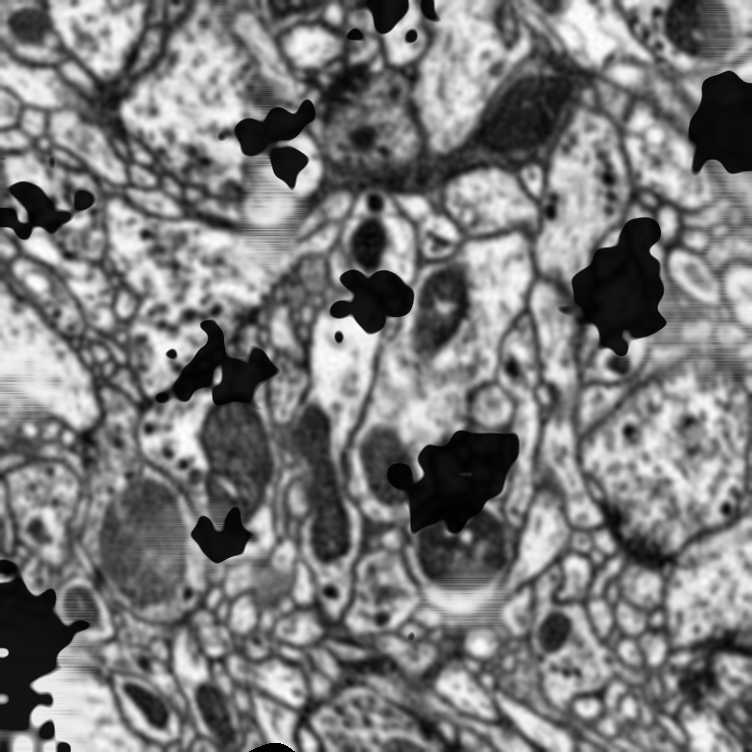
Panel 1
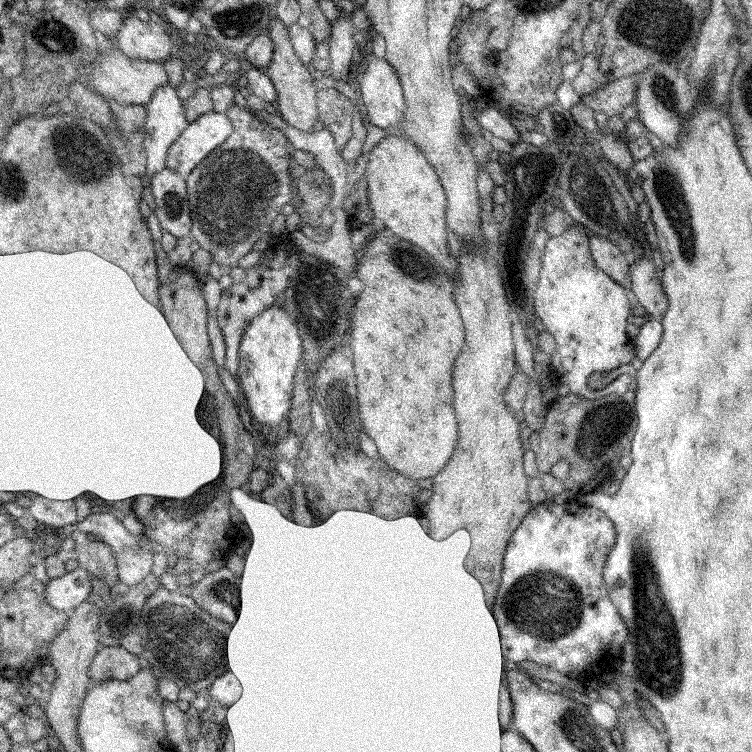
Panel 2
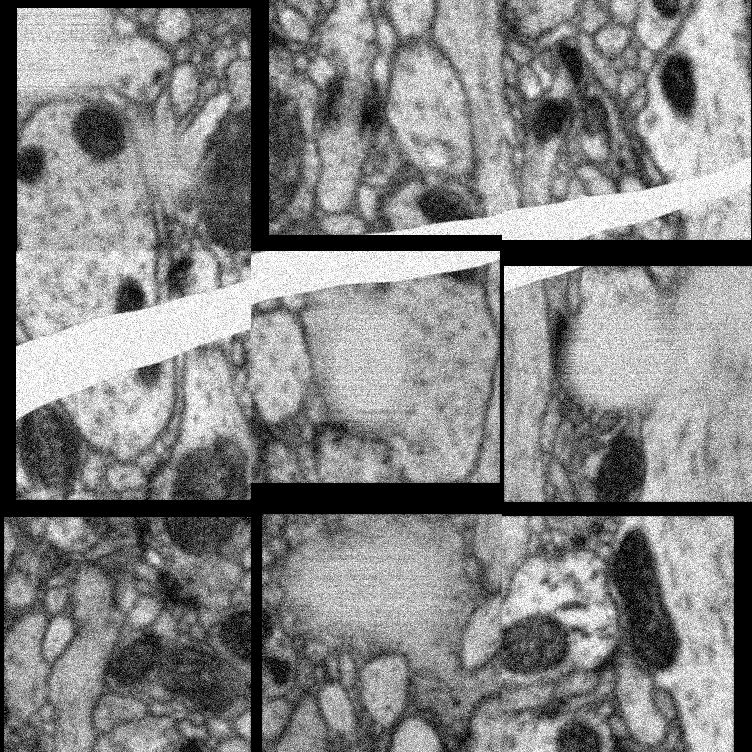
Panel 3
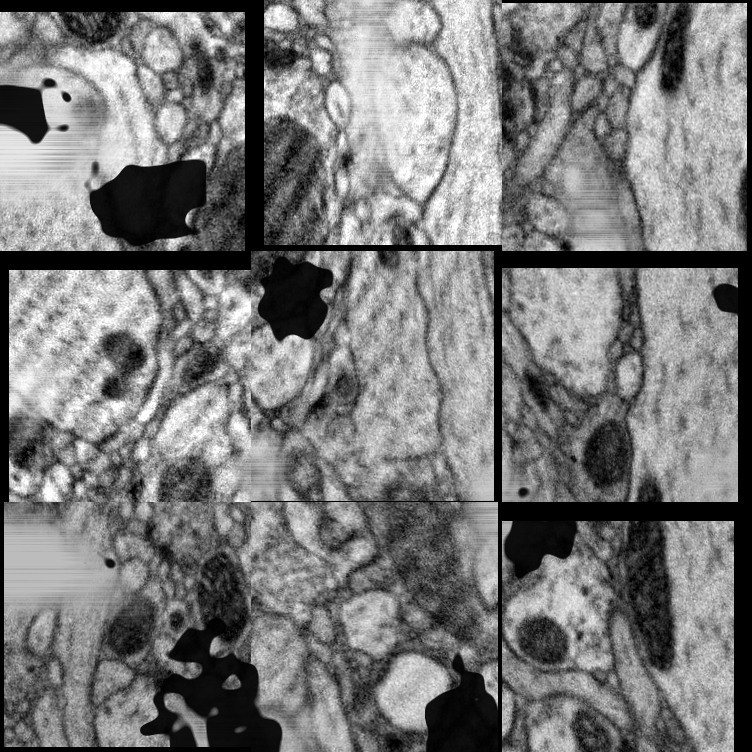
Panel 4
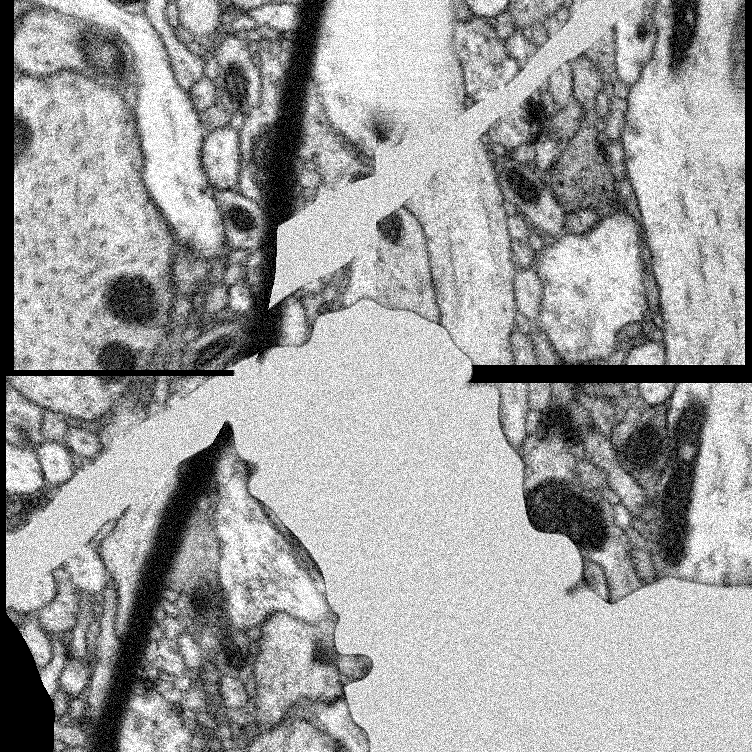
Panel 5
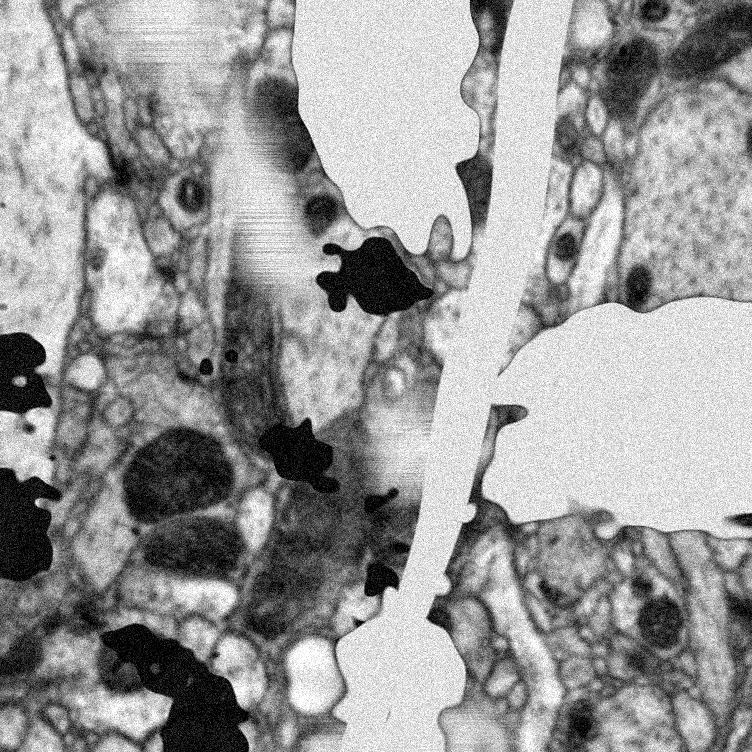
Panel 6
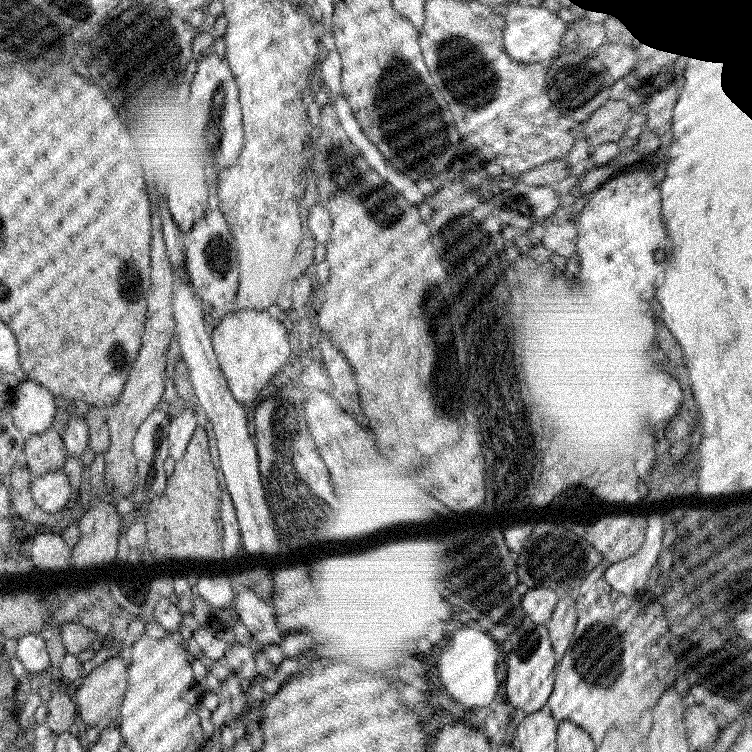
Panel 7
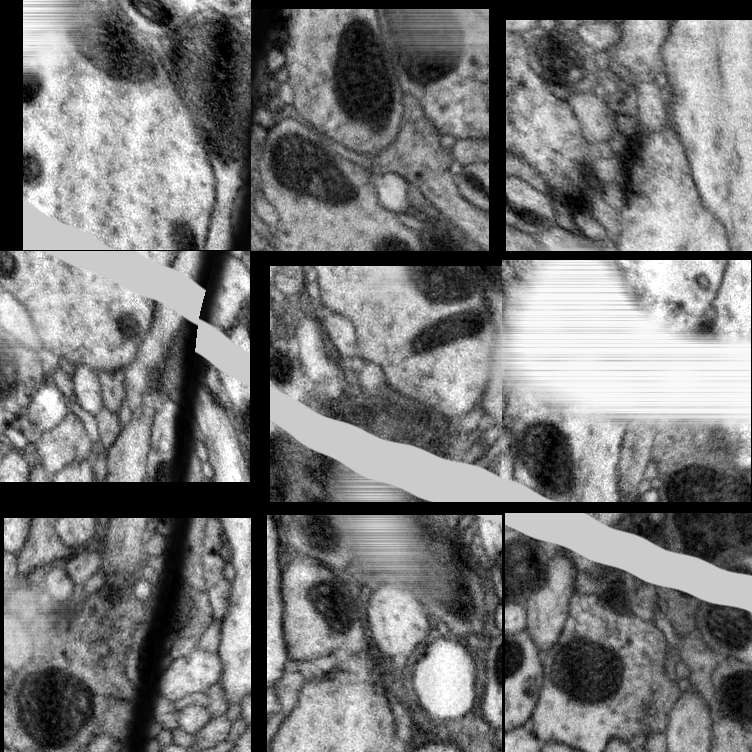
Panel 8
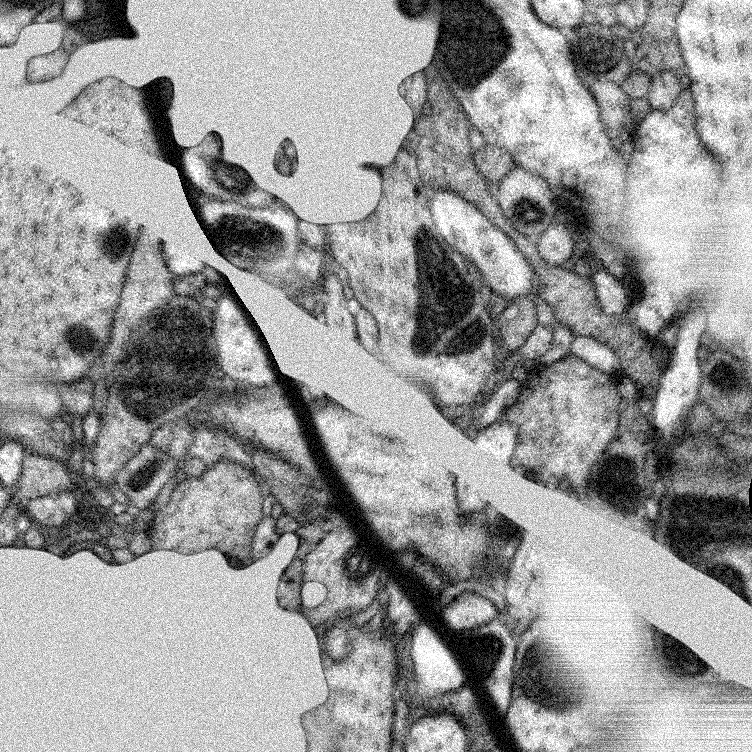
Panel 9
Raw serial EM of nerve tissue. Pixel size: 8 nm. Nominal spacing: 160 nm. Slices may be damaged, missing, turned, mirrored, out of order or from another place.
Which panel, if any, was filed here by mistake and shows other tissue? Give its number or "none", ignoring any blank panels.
1

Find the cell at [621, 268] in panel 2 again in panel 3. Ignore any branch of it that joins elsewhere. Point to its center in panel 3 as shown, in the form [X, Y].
[600, 187]

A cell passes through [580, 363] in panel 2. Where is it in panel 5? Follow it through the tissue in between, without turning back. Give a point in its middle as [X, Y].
[593, 281]

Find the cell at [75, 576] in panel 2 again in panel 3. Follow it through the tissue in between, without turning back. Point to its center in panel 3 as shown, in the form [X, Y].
[59, 631]

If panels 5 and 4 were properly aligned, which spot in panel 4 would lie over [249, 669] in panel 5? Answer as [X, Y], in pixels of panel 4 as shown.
[250, 646]

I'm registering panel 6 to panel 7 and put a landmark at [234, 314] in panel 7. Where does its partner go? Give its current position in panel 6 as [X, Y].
[531, 298]

